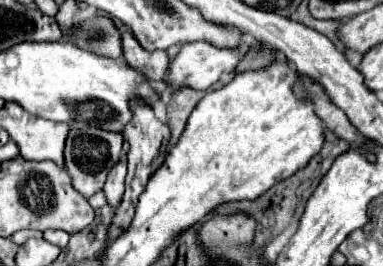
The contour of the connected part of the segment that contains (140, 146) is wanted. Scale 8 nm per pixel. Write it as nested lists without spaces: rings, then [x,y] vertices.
[[[134,99],[134,103],[130,103],[130,107],[134,107],[134,119],[130,119],[130,123],[126,125],[126,131],[122,131],[124,139],[130,143],[130,151],[128,151],[128,175],[126,175],[126,193],[124,193],[122,203],[118,205],[114,223],[110,225],[108,243],[110,243],[112,239],[116,239],[118,235],[122,235],[122,229],[126,229],[126,227],[130,225],[140,193],[146,189],[146,183],[148,183],[150,175],[152,175],[152,173],[160,167],[160,163],[162,163],[162,159],[160,159],[160,147],[162,147],[164,135],[170,135],[168,125],[156,119],[156,115],[154,115],[154,111],[152,111],[152,107],[150,107],[148,103],[138,103],[138,99]]]

